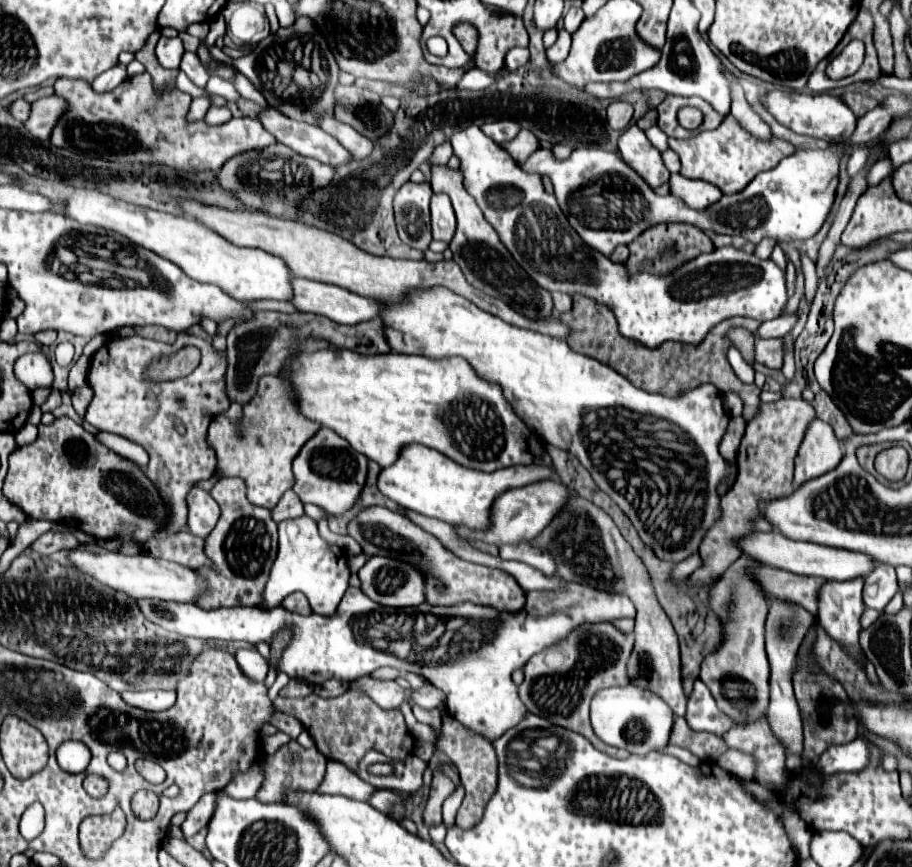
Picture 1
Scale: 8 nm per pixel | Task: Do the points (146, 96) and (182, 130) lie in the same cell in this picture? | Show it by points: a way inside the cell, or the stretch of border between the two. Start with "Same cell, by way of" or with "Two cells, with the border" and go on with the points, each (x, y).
Same cell, by way of (177, 134)

